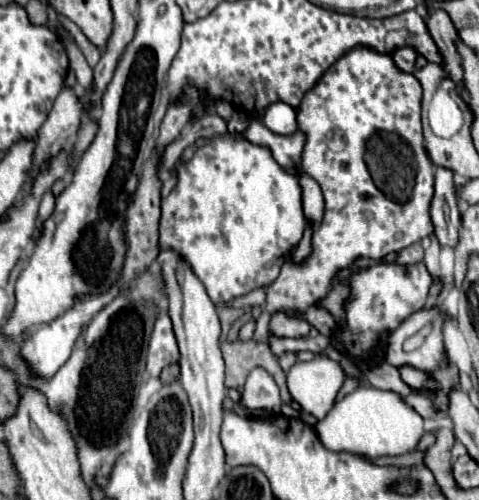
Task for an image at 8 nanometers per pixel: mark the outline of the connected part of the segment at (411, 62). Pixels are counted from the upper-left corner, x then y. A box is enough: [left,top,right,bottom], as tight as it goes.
[393,46,417,72]

